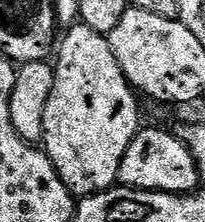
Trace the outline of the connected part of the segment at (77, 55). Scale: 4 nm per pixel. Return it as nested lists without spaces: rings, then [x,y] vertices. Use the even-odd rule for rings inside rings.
[[[75,23],[65,30],[66,38],[56,45],[54,67],[54,86],[52,95],[48,95],[48,107],[44,107],[44,135],[41,144],[44,152],[56,167],[60,179],[70,188],[75,198],[90,197],[94,193],[102,193],[105,189],[115,188],[119,184],[118,172],[124,159],[124,151],[138,134],[139,94],[126,81],[120,63],[116,63],[116,55],[110,46],[107,34],[92,31],[92,27]]]

